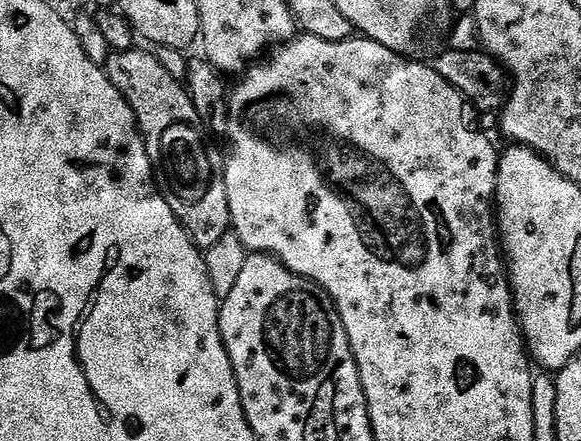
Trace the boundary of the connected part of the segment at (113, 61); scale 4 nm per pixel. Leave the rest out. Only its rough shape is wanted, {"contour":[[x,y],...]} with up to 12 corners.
{"contour":[[110,52],[103,66],[142,137],[200,126],[188,88],[156,52]]}

